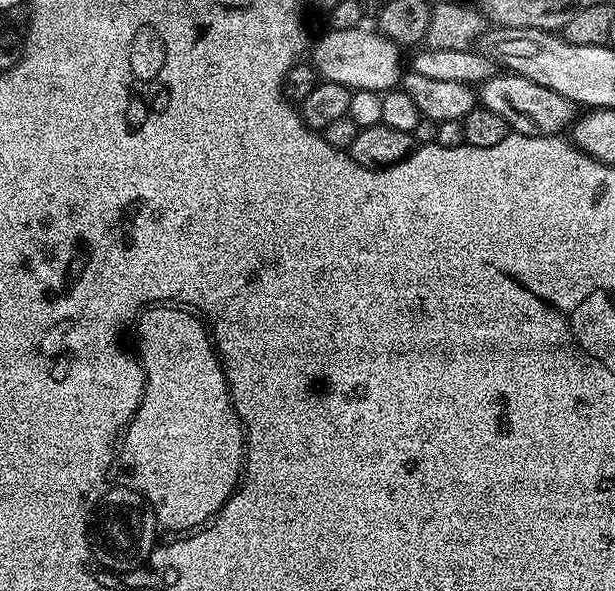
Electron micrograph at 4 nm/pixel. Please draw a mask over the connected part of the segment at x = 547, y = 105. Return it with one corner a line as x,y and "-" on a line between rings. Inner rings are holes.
512,72
494,73
493,77
480,83
479,102
503,116
514,134
551,138
568,131
575,120
575,103
570,98
559,96
559,92
551,92
551,88
543,88
543,84
535,84
535,80
527,80
527,76

